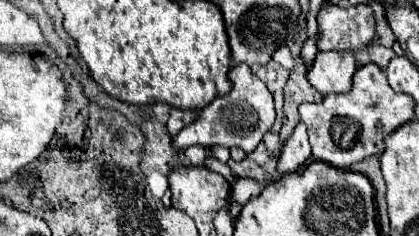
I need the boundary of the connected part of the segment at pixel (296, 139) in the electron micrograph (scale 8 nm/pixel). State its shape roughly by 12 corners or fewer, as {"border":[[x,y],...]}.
{"border":[[298,123],[278,155],[278,171],[294,173],[310,157],[306,127]]}

